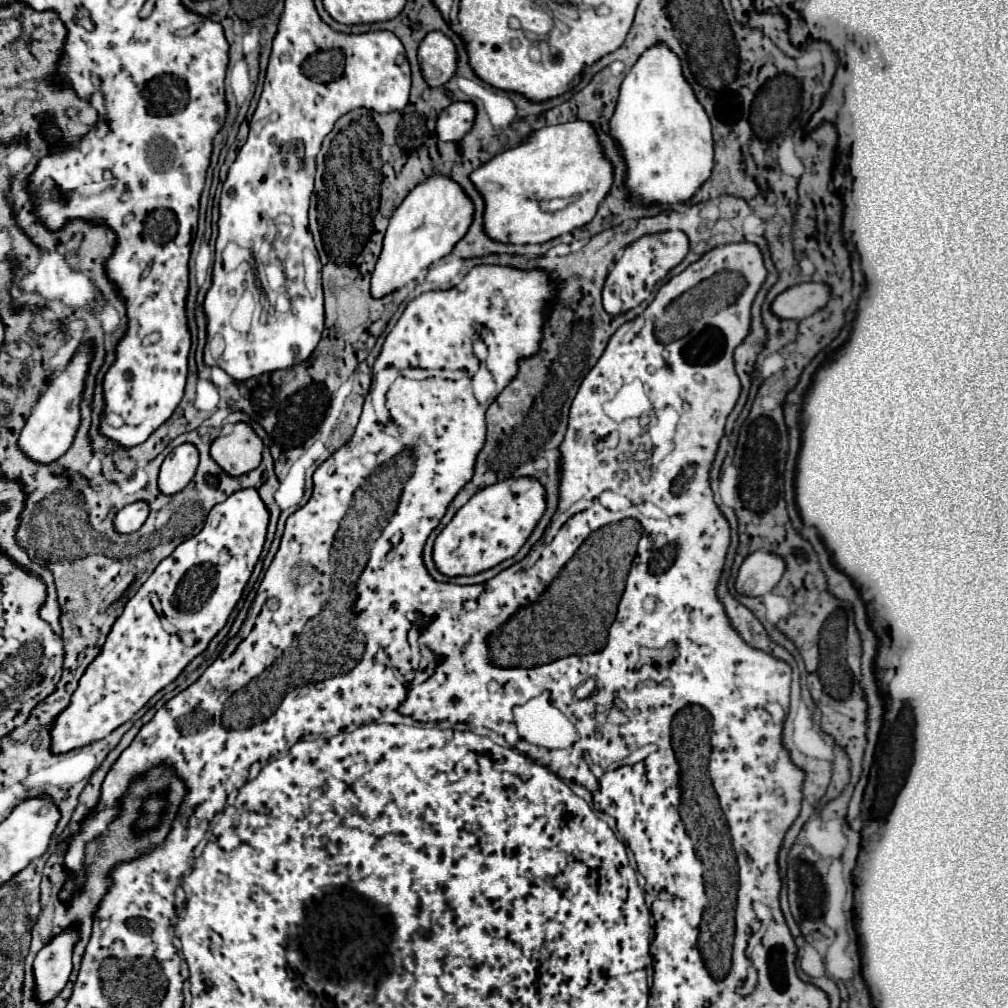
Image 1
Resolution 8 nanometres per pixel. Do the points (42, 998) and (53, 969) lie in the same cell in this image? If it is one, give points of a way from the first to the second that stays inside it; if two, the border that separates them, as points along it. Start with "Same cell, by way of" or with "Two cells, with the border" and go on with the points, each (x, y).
Same cell, by way of (45, 982)

